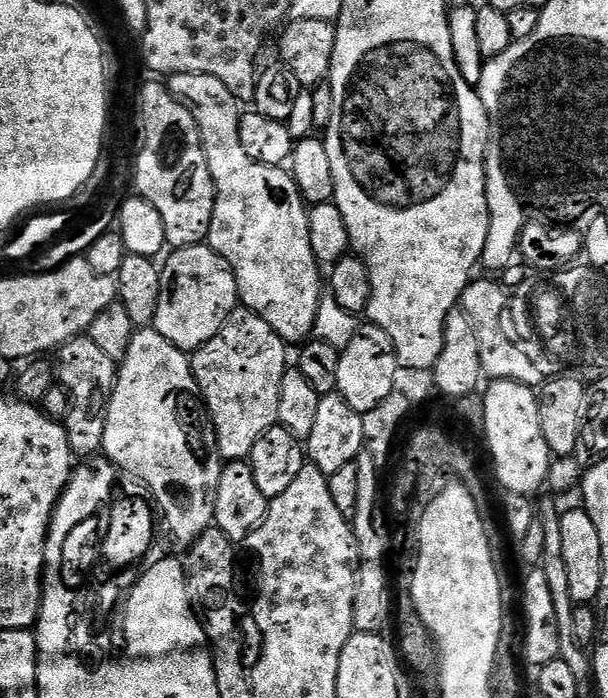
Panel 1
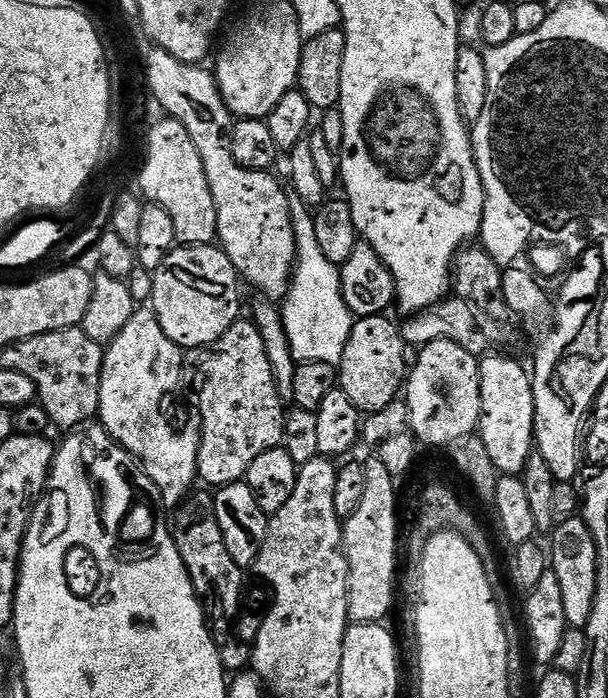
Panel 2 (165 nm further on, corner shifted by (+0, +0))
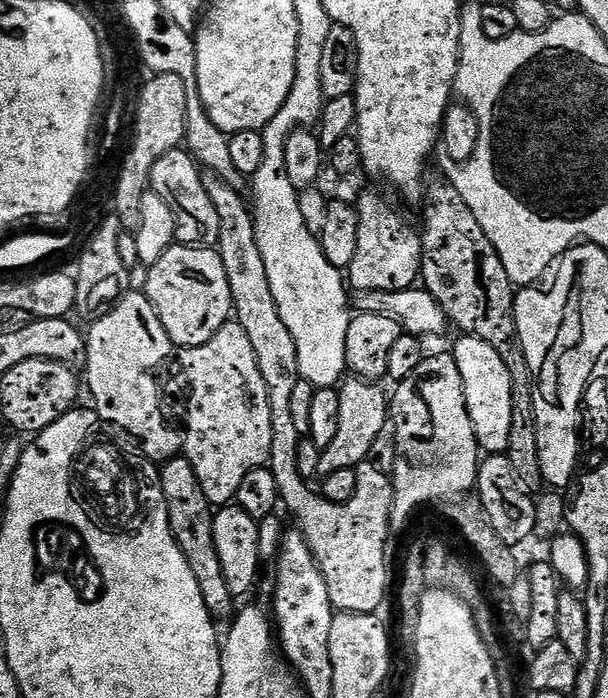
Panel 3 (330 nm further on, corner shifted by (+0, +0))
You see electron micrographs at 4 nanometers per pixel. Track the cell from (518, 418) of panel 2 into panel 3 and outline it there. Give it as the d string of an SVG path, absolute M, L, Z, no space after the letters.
M477 336L459 337L450 354L458 362L458 374L462 374L462 386L466 398L466 410L474 426L476 443L481 453L504 454L510 446L510 424L514 418L514 398L512 397L512 379L506 362L502 362L498 350Z

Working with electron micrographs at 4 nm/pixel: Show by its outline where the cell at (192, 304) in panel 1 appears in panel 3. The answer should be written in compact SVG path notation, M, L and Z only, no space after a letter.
M173 244L166 250L166 254L162 254L162 258L158 258L158 262L149 267L149 282L143 293L154 306L173 345L180 350L210 342L210 338L214 338L214 334L218 334L218 330L229 323L234 312L226 266L222 266L222 258L216 248L191 248L185 244Z

